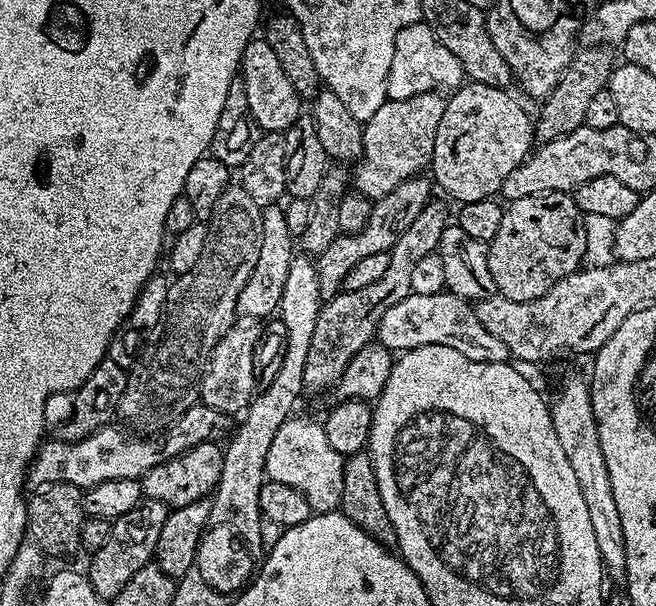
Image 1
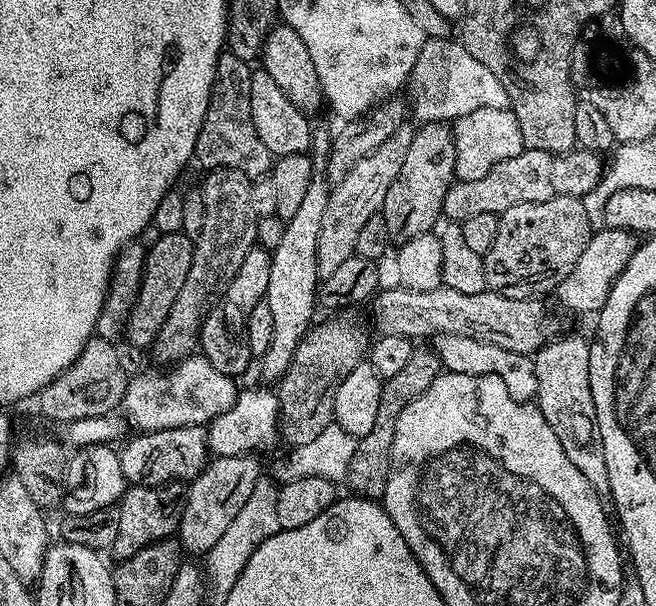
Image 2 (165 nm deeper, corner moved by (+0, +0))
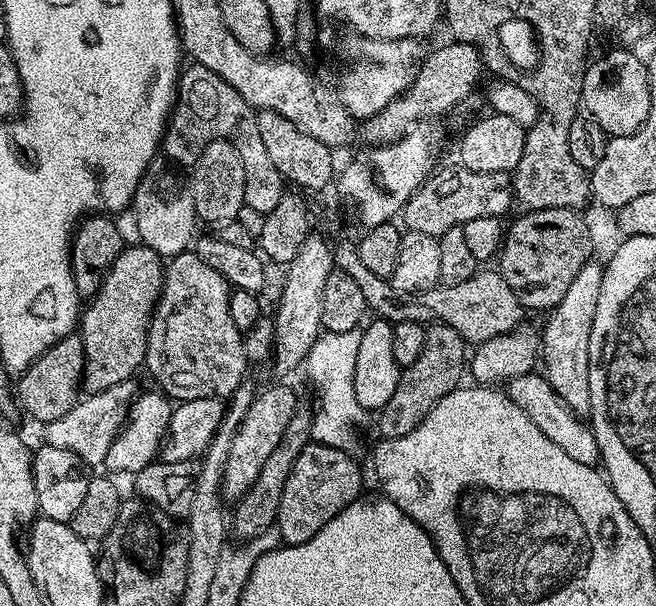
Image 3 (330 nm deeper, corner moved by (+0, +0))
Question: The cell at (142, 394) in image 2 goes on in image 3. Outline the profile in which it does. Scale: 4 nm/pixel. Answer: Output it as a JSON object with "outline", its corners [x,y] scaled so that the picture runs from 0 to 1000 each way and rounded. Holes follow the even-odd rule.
{"outline":[[[206,625],[180,630],[180,637],[168,637],[168,644],[130,652],[99,686],[70,701],[66,708],[66,724],[81,733],[84,739],[99,739],[119,749],[122,764],[130,769],[157,767],[159,752],[168,743],[178,713],[191,698],[198,668],[209,652],[207,632]]]}

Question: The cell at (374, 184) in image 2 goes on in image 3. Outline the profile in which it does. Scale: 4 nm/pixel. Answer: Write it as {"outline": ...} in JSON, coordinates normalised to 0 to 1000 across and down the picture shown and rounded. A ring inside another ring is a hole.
{"outline":[[[473,386],[460,399],[460,413],[436,437],[433,470],[427,475],[427,498],[418,517],[418,599],[427,614],[445,614],[470,592],[479,564],[491,553],[491,483],[497,480],[497,459],[509,446],[508,404],[492,388]]]}

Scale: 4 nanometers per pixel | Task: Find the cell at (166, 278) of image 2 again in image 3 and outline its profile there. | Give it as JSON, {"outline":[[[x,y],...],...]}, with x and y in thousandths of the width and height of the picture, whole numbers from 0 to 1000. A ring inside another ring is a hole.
{"outline":[[[218,401],[194,404],[163,449],[155,472],[127,507],[119,551],[128,573],[125,640],[130,649],[168,644],[168,637],[180,637],[180,630],[203,625],[212,607],[215,612],[227,531],[250,470],[252,441],[248,424]]]}

